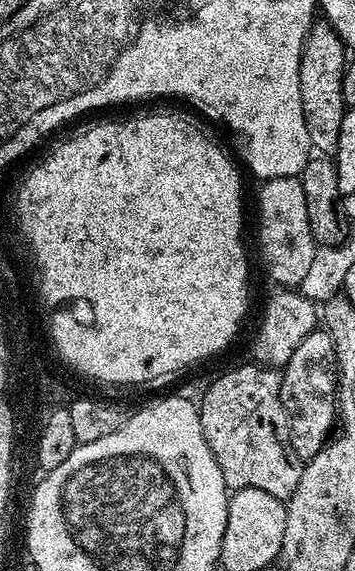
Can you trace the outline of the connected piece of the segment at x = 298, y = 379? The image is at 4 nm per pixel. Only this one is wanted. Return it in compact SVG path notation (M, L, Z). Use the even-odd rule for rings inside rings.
M315 328L292 352L282 370L280 400L290 421L290 439L296 456L309 460L330 441L338 413L338 366L332 336L324 328Z

